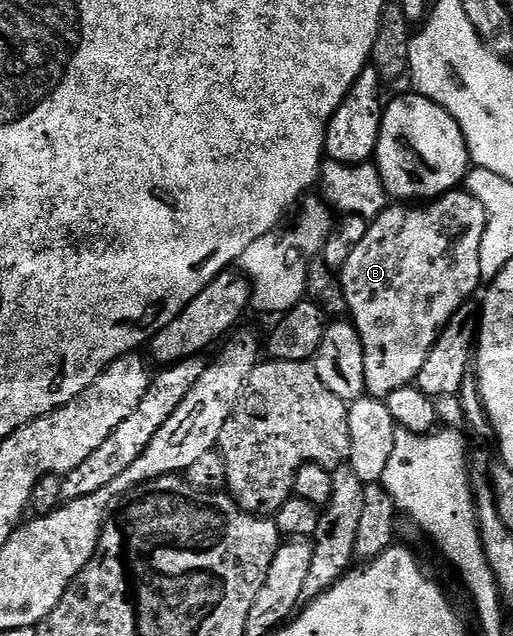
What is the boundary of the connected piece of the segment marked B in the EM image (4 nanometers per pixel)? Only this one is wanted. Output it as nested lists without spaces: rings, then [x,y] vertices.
[[[457,187],[443,197],[413,208],[416,210],[412,217],[404,217],[404,209],[403,204],[396,203],[379,213],[338,273],[348,304],[347,312],[362,343],[367,396],[381,399],[387,399],[394,391],[415,382],[418,371],[422,371],[422,363],[426,363],[430,347],[434,347],[444,325],[454,311],[471,298],[468,296],[482,285],[480,248],[488,216],[482,203],[478,203],[472,193]]]

